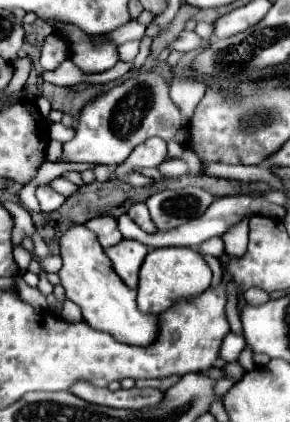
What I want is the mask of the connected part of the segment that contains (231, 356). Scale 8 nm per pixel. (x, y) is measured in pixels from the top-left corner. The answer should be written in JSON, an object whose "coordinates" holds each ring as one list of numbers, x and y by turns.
{"coordinates":[[228,333,224,337,224,343,222,343,222,349,220,349,220,357,228,363,234,363,238,361,242,349,246,347,246,339,244,335,238,335,238,333]]}

